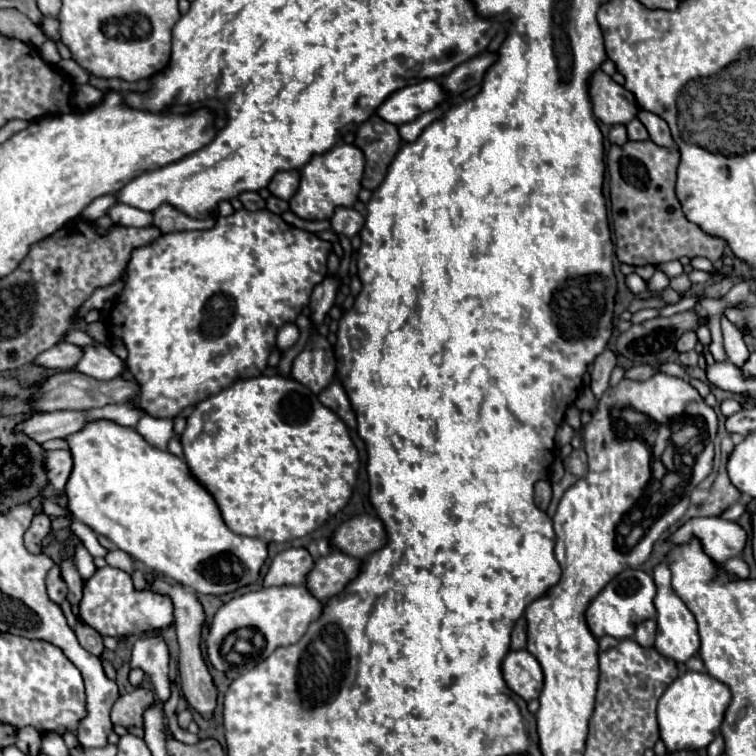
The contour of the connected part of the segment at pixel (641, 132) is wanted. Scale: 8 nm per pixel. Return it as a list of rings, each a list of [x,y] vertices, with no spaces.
[[[639,119],[629,121],[625,127],[627,127],[627,135],[629,135],[629,139],[633,139],[633,141],[645,141],[645,139],[649,139],[647,129],[643,127],[643,123],[641,123]]]

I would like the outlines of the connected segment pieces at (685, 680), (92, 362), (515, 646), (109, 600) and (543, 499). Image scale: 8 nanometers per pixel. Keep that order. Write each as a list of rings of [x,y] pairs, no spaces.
[[[687,671],[667,687],[657,705],[659,733],[669,751],[705,749],[721,733],[723,715],[731,703],[731,689],[707,673]]]
[[[95,341],[93,345],[87,345],[81,349],[83,349],[83,355],[75,365],[79,373],[85,373],[95,379],[103,379],[103,381],[121,375],[123,361],[105,343]]]
[[[521,617],[515,627],[513,627],[513,633],[511,633],[511,651],[519,651],[519,649],[525,649],[527,645],[527,623],[525,619]]]
[[[109,565],[97,569],[93,577],[83,583],[79,611],[83,621],[101,637],[129,637],[159,631],[173,623],[171,601],[167,597],[154,593],[150,588],[147,588],[147,591],[135,591],[133,581],[125,571],[119,571]]]
[[[549,481],[535,483],[535,505],[541,511],[545,511],[547,505],[549,505],[549,501],[551,501],[551,485],[549,485]]]

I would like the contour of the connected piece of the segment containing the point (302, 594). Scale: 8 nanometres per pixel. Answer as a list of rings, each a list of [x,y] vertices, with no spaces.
[[[303,585],[267,587],[267,589],[259,589],[259,591],[251,591],[251,593],[233,597],[231,601],[227,601],[225,605],[221,605],[217,609],[217,613],[209,625],[209,633],[207,633],[207,641],[205,641],[209,663],[219,671],[229,671],[229,663],[221,655],[221,645],[223,645],[225,637],[229,633],[233,633],[235,629],[241,629],[241,627],[259,629],[265,637],[265,651],[267,651],[267,655],[271,655],[281,645],[297,643],[305,635],[309,623],[319,617],[319,611],[321,611],[321,603]]]

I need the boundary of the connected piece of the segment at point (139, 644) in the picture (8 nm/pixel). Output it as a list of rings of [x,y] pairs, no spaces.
[[[159,633],[141,635],[135,641],[129,665],[132,669],[143,669],[151,677],[155,693],[161,699],[159,703],[169,699],[169,649]]]

